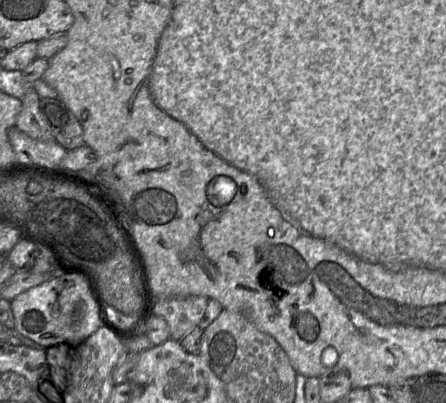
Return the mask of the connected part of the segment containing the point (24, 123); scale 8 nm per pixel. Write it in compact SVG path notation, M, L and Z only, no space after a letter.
M32 87L21 99L22 110L18 115L16 126L32 139L43 142L54 142L55 137L47 126L41 111L40 97Z

